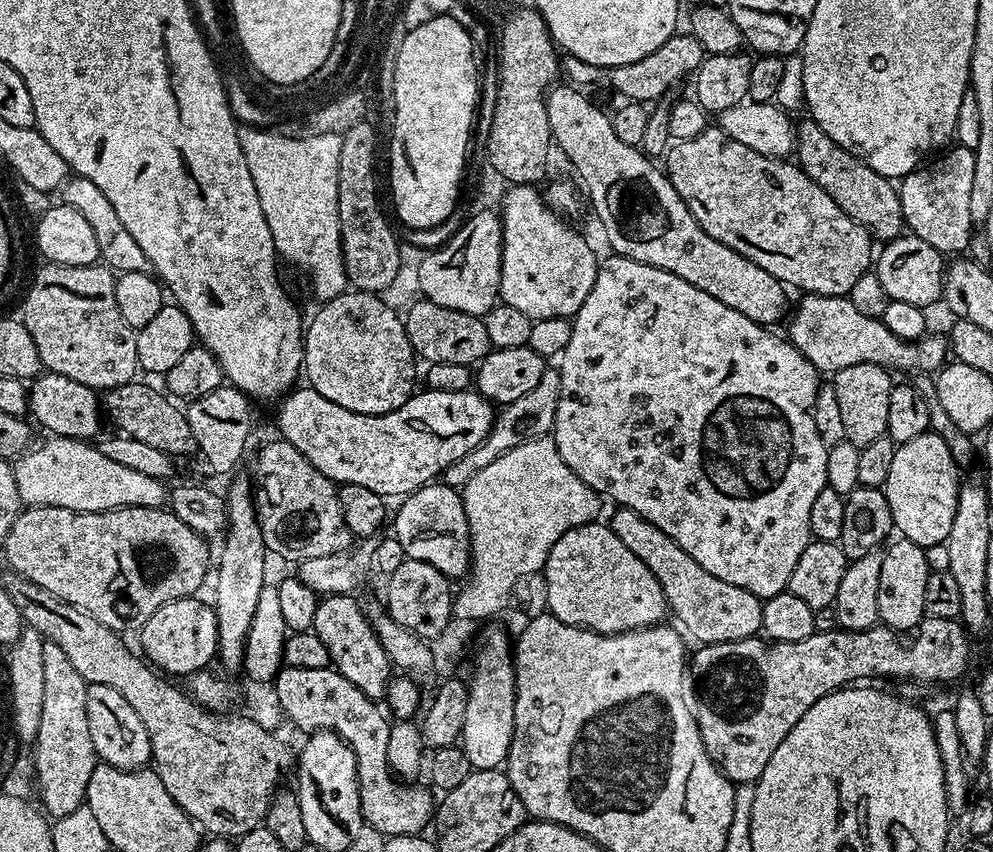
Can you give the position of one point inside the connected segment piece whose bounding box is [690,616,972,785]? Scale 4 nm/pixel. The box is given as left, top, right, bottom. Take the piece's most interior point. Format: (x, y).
(749, 694)

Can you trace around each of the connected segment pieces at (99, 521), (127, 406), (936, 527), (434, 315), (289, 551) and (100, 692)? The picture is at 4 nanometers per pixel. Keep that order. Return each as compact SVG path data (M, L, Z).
M37 504L25 507L17 516L14 526L10 526L10 534L2 542L2 548L4 548L4 556L8 559L9 566L12 567L9 569L15 575L25 576L30 582L34 582L34 586L42 586L42 590L54 594L54 598L98 618L98 622L102 622L102 626L112 629L113 632L125 634L124 632L135 633L139 630L152 617L154 610L166 606L166 602L174 602L187 596L195 597L199 593L196 591L199 590L204 575L207 572L209 575L210 572L210 564L208 568L208 544L209 541L205 537L200 536L194 530L190 530L190 526L186 526L186 522L179 520L172 511L164 506L158 508L108 508L105 512L79 512L58 506Z
M140 383L123 384L117 388L107 389L103 393L102 408L107 419L109 416L120 427L117 429L123 435L154 446L155 449L164 451L170 457L180 458L187 452L195 453L197 451L196 439L190 430L187 411L179 403L169 399L163 391L160 393L158 389Z
M923 432L918 438L899 445L883 485L895 531L922 549L944 543L950 534L950 522L954 522L962 483L960 475L961 469L956 466L946 442L936 432Z
M417 298L409 306L408 314L403 317L403 321L416 356L428 364L458 362L476 366L492 348L490 338L486 338L486 326L481 317L471 316L462 310L438 306L433 300Z
M275 439L256 452L256 472L264 476L264 481L260 489L255 489L254 499L265 548L293 562L349 551L354 537L342 518L337 485L323 476L291 442Z
M90 684L86 690L86 726L90 726L90 742L94 742L97 757L103 763L121 768L134 770L145 767L152 759L150 738L146 734L146 726L138 714L134 714L130 702L113 690L110 686Z

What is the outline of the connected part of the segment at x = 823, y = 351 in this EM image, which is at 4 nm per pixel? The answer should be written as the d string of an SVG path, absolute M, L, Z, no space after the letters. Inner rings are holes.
M811 294L803 297L804 301L795 308L791 313L790 319L787 321L788 332L787 339L797 348L799 352L805 356L810 363L816 367L817 373L834 374L838 370L846 370L846 366L858 366L859 364L877 364L889 370L897 368L900 372L915 373L931 373L935 374L944 367L950 356L950 340L947 335L932 336L933 334L925 334L919 340L903 340L894 334L890 334L890 330L886 330L883 319L861 314L856 307L853 306L848 296L813 296Z

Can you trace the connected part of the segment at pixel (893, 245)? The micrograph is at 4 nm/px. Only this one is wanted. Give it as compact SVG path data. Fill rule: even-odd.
M901 234L889 240L879 249L874 260L874 271L882 290L886 290L889 300L910 302L910 306L927 309L928 304L939 301L944 294L946 260L938 249L913 234Z

